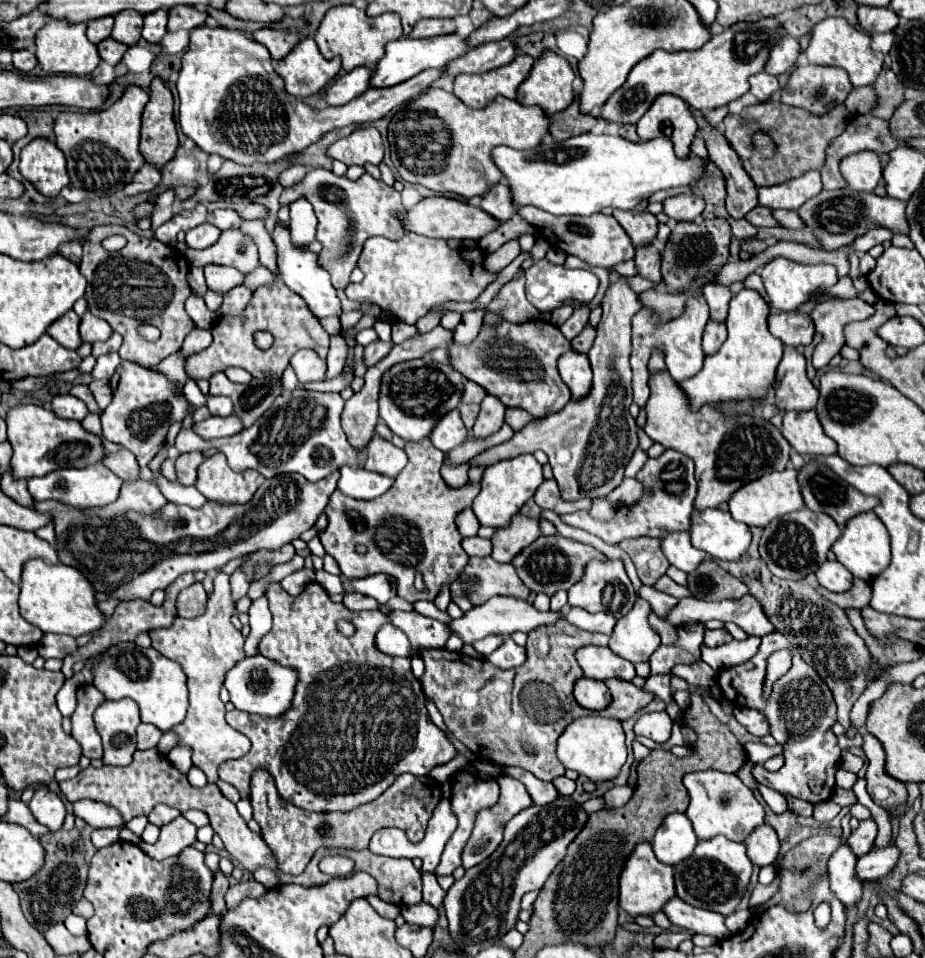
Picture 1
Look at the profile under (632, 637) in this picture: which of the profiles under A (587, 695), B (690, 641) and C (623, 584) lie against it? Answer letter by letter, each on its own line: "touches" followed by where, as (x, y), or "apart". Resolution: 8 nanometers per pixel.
A: apart
B: touches (652, 653)
C: touches (630, 609)

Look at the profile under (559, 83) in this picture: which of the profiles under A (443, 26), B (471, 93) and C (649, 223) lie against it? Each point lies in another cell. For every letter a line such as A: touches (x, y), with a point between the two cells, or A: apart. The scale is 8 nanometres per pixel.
A: apart
B: touches (524, 80)
C: apart

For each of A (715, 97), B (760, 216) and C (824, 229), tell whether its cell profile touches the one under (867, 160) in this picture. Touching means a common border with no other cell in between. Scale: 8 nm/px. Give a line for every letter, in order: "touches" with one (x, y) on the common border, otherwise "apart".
A: apart
B: apart
C: touches (859, 191)

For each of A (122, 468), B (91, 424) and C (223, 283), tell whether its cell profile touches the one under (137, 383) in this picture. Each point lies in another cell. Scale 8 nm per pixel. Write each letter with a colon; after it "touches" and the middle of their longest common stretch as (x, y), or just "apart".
A: touches (133, 454)
B: touches (101, 426)
C: apart

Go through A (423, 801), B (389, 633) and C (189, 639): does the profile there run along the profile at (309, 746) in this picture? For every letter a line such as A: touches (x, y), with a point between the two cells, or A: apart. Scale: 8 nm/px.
A: touches (324, 811)
B: touches (405, 636)
C: touches (235, 757)

